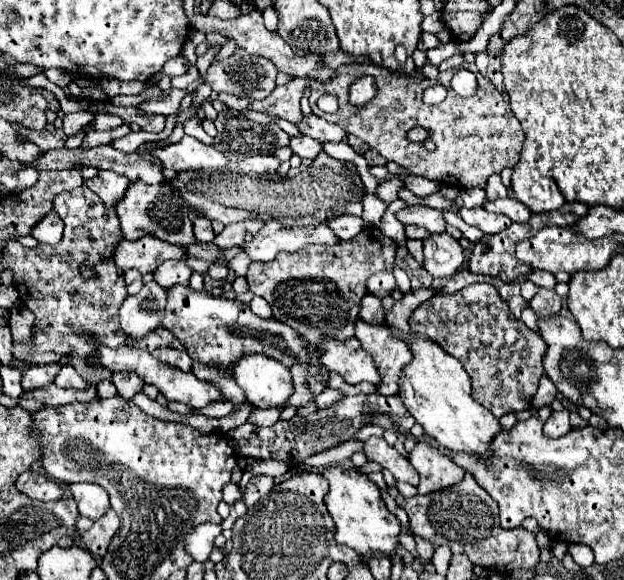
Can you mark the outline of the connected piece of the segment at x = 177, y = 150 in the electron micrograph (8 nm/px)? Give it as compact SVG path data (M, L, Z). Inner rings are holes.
M184 137L180 143L168 145L164 149L150 151L154 157L160 157L166 169L176 173L182 171L226 171L228 159L216 151L212 145L202 145L192 137Z

